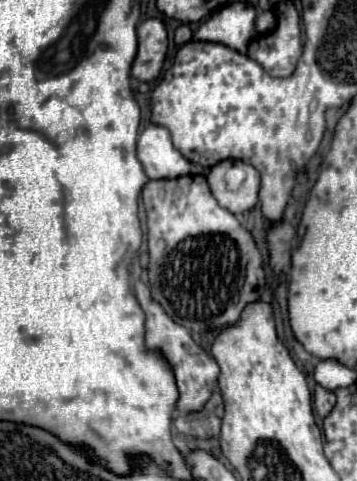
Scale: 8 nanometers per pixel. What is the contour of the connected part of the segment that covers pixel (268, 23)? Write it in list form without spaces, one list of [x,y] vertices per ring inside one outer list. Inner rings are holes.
[[[262,12],[258,16],[258,20],[256,20],[256,30],[258,32],[266,32],[270,28],[274,28],[274,14],[272,12]]]

